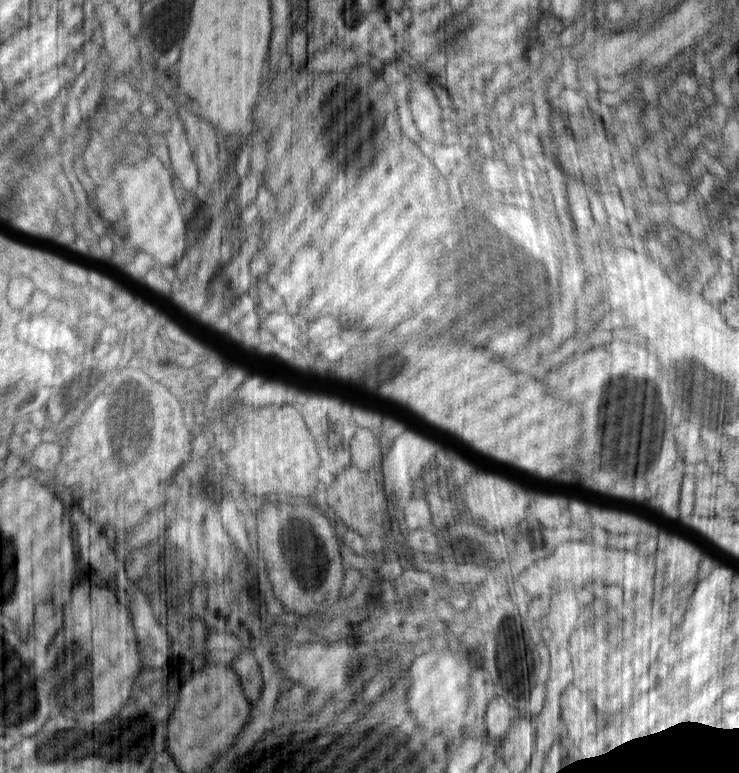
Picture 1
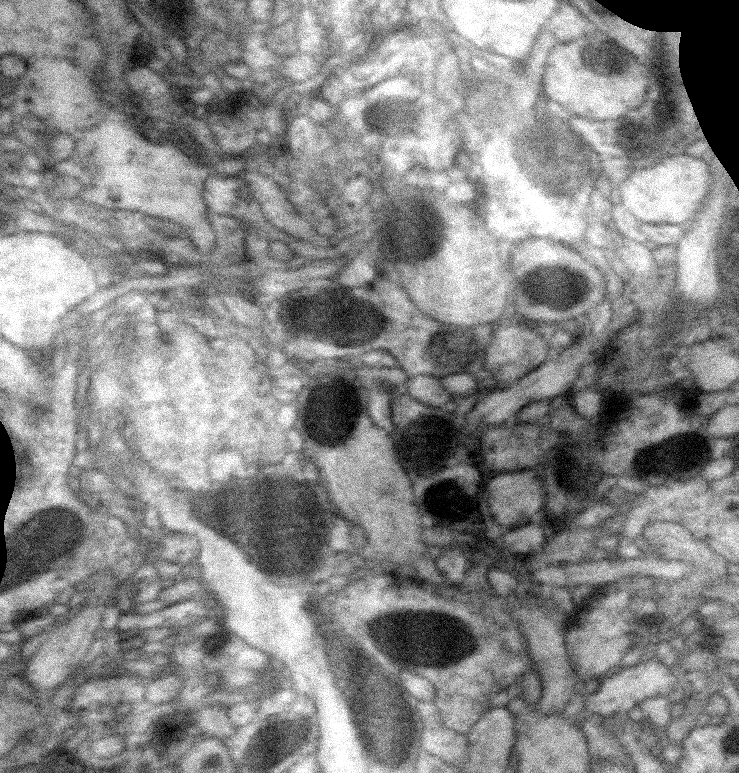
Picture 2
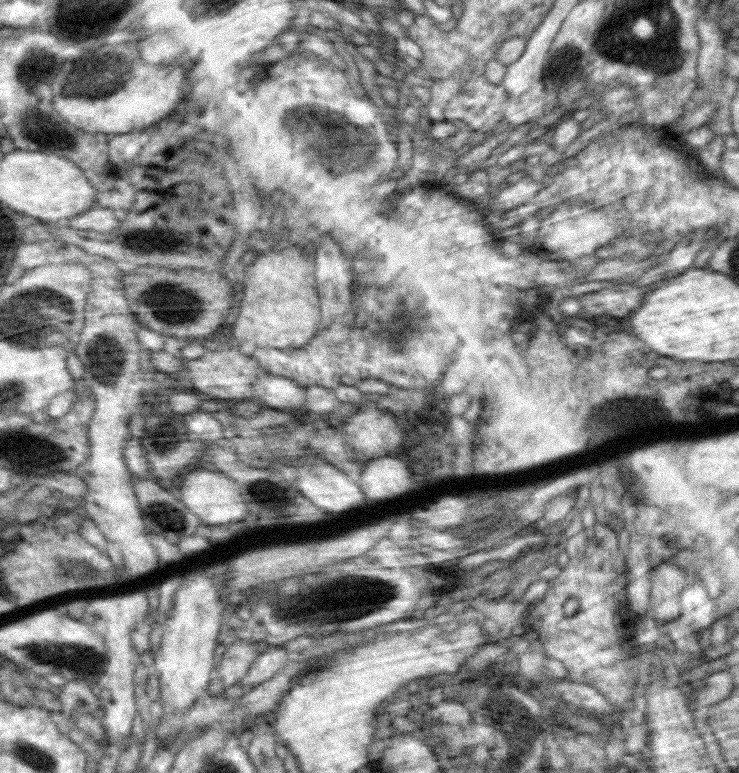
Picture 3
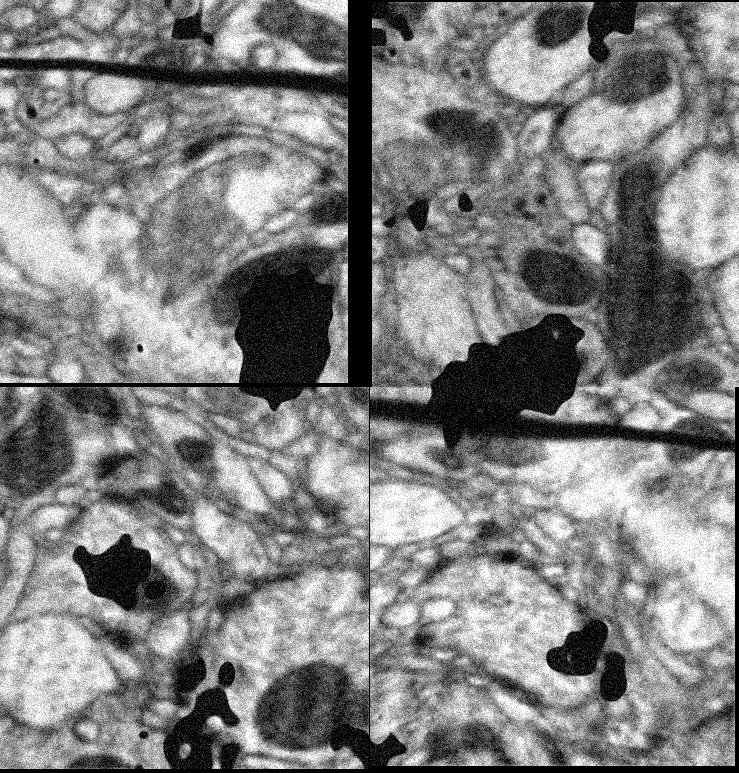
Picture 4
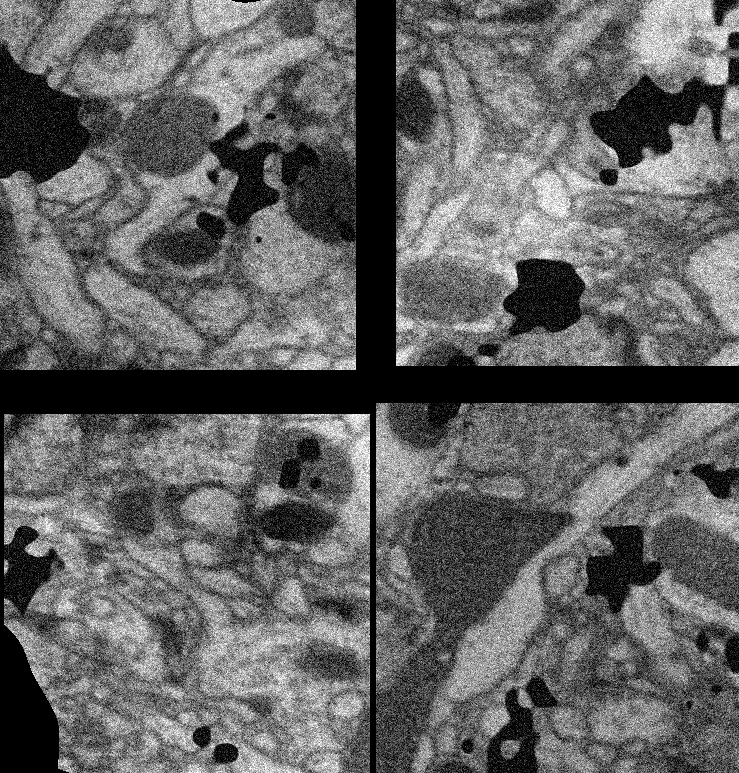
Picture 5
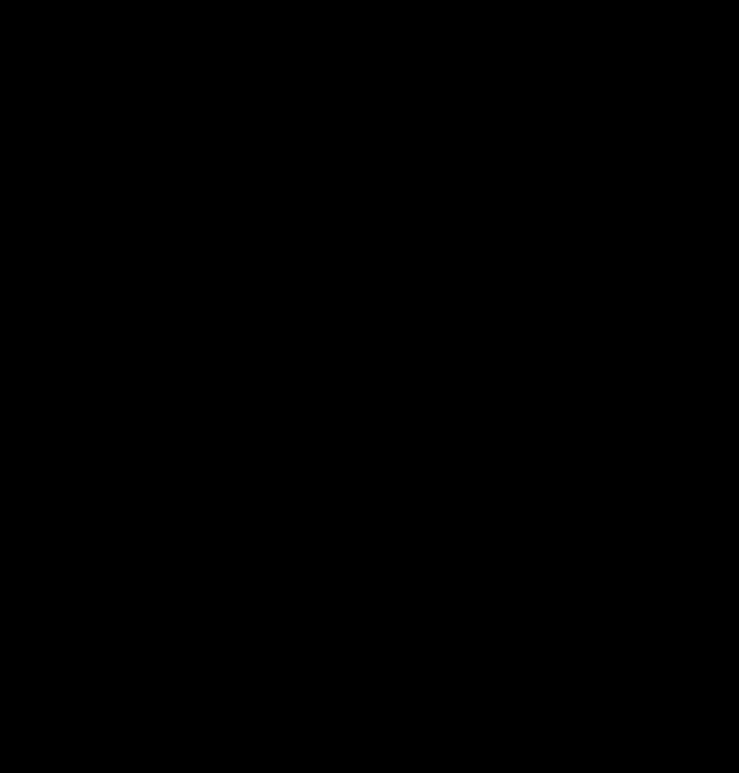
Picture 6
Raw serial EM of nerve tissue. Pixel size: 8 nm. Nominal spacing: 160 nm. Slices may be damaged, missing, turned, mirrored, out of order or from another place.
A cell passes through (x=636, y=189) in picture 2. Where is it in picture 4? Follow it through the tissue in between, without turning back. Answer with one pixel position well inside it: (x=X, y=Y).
(x=711, y=212)

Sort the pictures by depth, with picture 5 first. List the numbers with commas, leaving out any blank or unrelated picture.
5, 2, 1, 3, 4

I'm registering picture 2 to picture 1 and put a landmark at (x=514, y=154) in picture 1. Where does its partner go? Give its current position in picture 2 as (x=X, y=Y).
(x=155, y=569)

